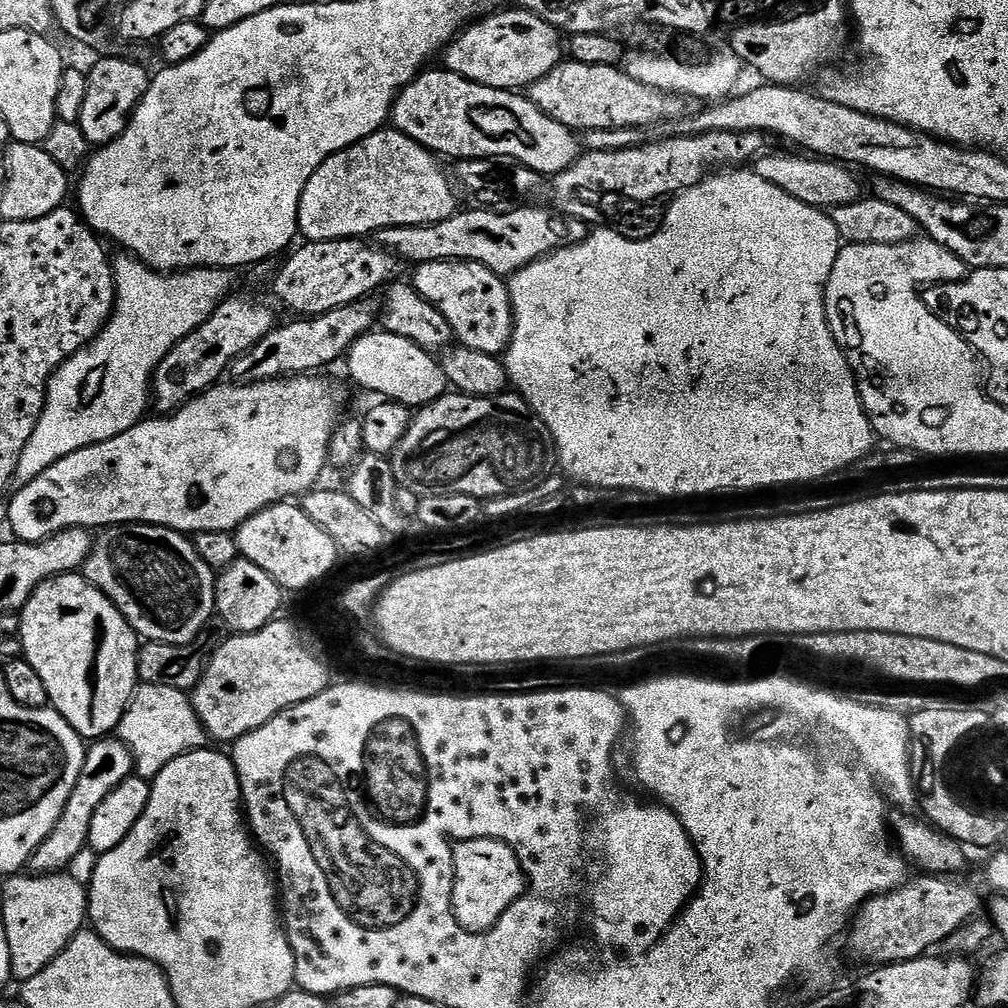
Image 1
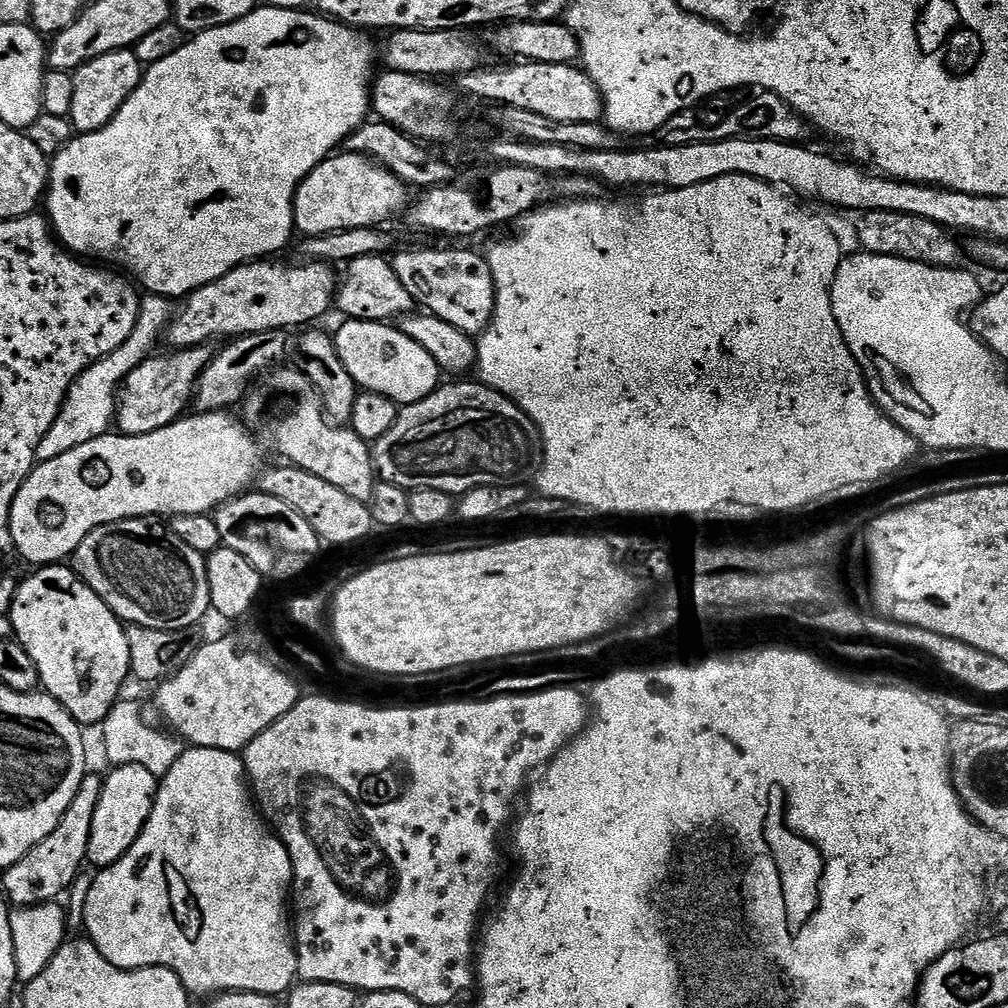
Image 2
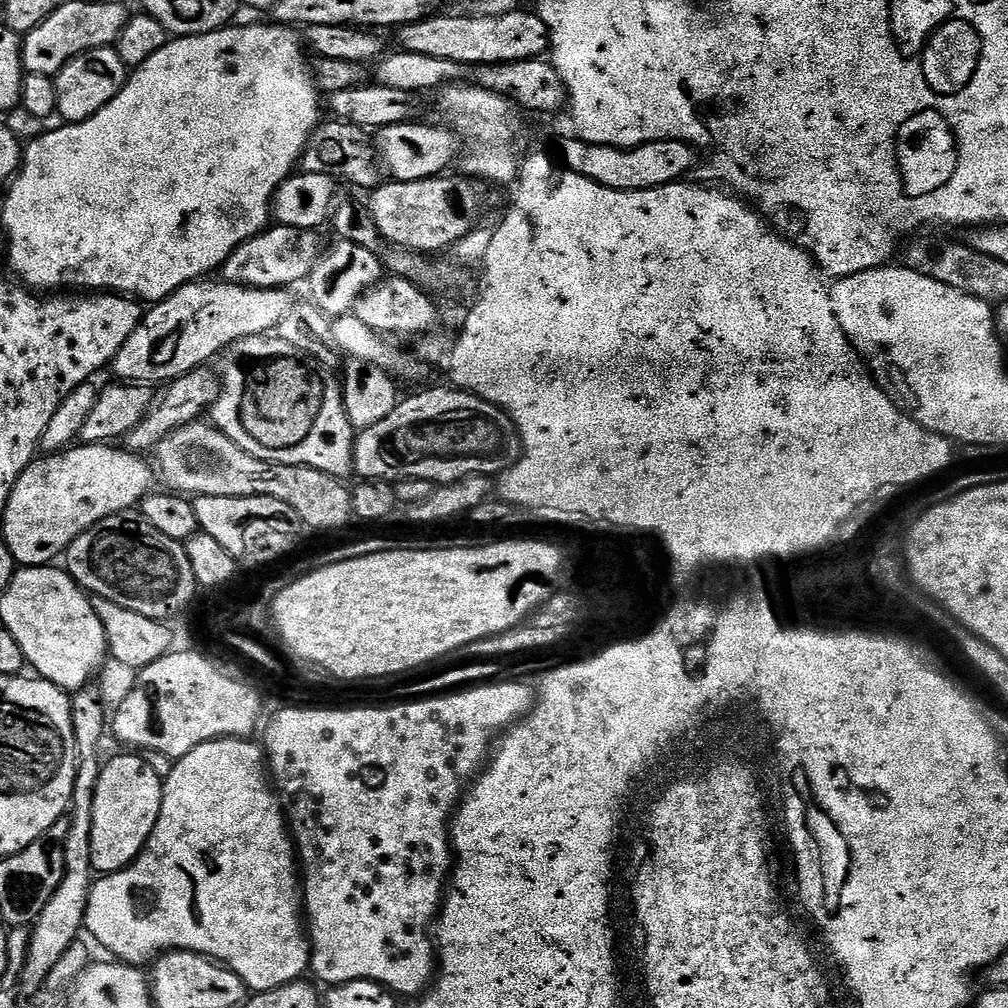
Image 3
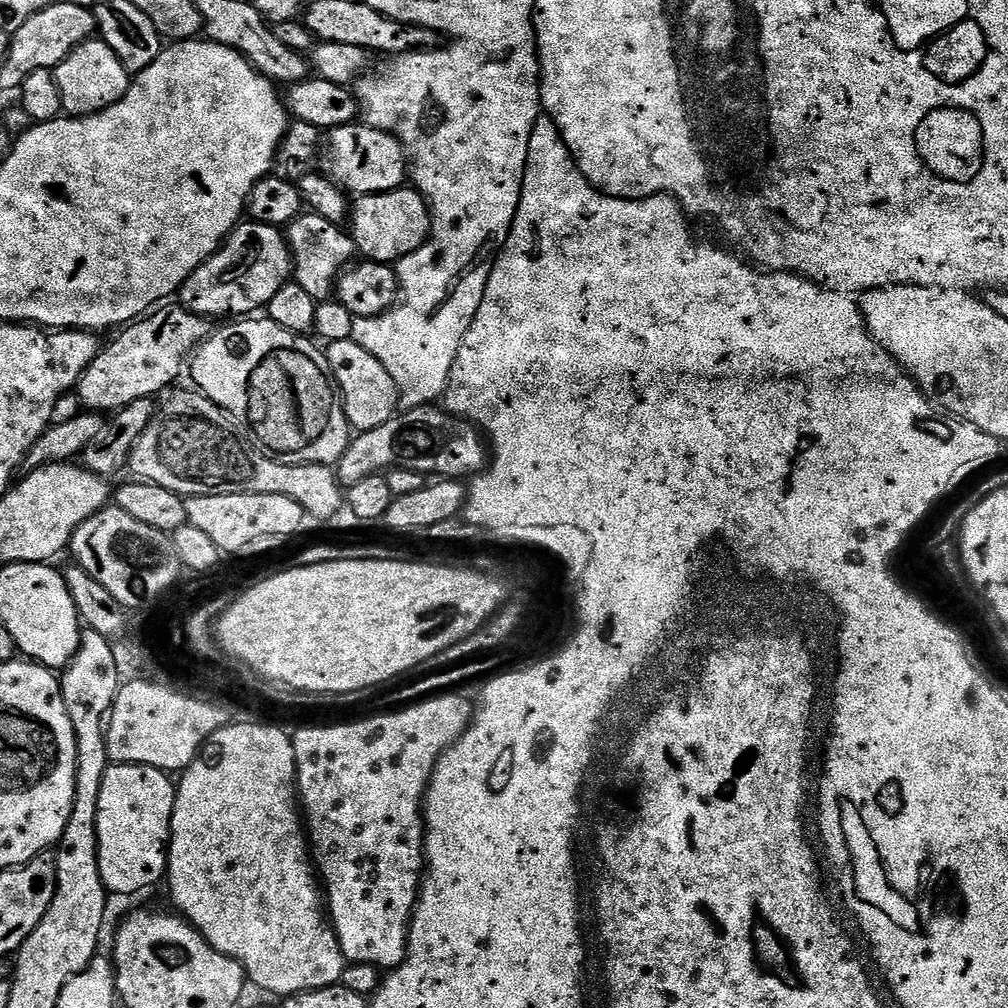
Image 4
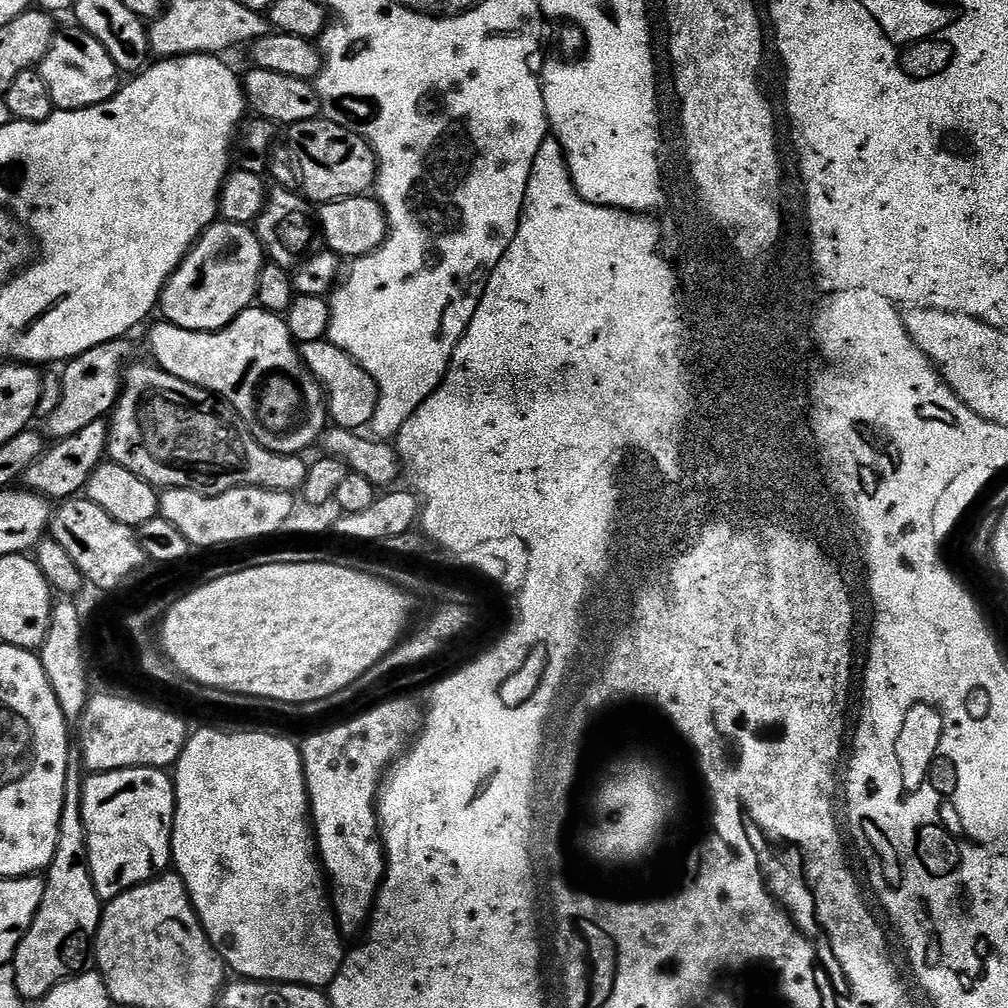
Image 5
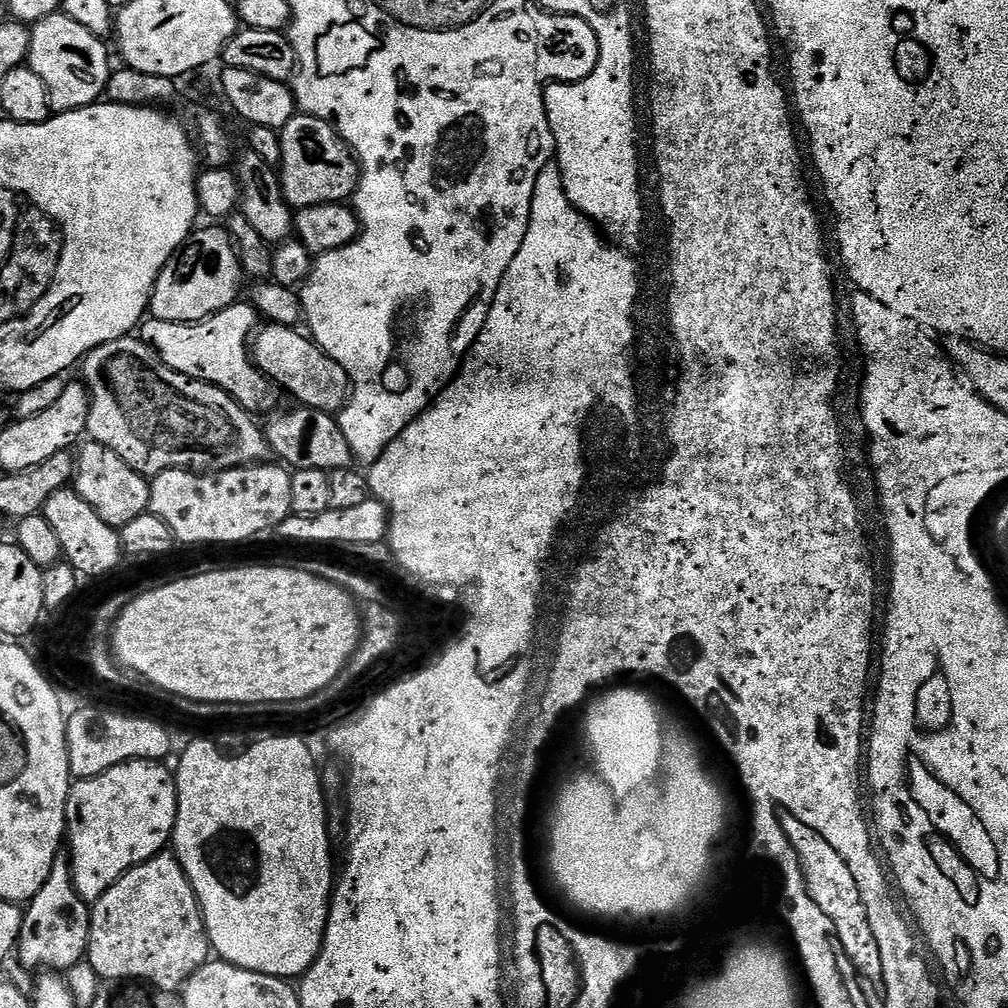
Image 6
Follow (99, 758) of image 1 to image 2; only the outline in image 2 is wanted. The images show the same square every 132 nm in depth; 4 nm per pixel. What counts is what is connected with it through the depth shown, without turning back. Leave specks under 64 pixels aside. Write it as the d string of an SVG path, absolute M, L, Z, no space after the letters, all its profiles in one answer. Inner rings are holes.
M85 775L74 802L70 802L66 814L54 831L42 843L34 846L34 850L30 850L30 854L23 856L17 864L3 869L3 895L9 905L29 908L35 904L51 904L59 901L59 896L75 882L80 867L85 867L88 858L90 826L94 822L94 810L98 806L103 785L104 781L99 775Z

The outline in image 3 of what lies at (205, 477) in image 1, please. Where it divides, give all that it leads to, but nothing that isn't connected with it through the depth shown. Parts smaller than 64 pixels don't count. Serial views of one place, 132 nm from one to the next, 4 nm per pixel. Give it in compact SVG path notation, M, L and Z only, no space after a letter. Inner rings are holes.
M105 442L102 444L86 444L81 443L80 448L69 447L67 450L57 450L51 454L41 455L39 458L32 461L30 467L20 475L20 481L12 488L12 497L8 500L6 510L2 514L4 520L3 539L8 543L8 549L12 551L12 557L16 559L17 565L20 566L48 566L53 563L55 556L63 557L67 553L68 547L71 546L83 532L89 532L98 522L102 522L106 518L110 518L119 512L126 512L135 509L137 505L143 501L144 497L153 491L152 472L154 476L154 468L151 463L148 464L143 455L135 452L129 452L127 447L113 446L111 443Z

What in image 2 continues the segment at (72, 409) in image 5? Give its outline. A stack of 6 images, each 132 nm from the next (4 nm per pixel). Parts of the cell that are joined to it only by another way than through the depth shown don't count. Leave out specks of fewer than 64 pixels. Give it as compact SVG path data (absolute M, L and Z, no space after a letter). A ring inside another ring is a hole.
M265 258L255 262L240 265L230 270L222 278L194 290L183 301L184 304L173 315L167 329L166 340L173 349L193 348L199 344L211 345L212 340L219 336L224 338L239 338L249 336L255 332L278 332L281 330L299 329L301 326L312 326L328 311L333 311L336 290L338 287L338 272L331 264L323 262L300 262L304 264L275 264L272 258Z

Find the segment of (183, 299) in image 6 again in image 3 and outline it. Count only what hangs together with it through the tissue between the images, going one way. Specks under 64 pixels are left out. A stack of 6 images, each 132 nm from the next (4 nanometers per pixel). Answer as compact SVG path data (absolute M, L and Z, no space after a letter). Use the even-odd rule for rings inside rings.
M285 224L269 227L256 235L252 240L247 240L242 246L238 246L232 252L230 258L224 263L222 269L222 280L225 284L241 284L247 288L287 288L292 284L307 281L312 275L314 266L320 261L326 244L320 241L321 233L316 230L305 230L302 228L291 228Z

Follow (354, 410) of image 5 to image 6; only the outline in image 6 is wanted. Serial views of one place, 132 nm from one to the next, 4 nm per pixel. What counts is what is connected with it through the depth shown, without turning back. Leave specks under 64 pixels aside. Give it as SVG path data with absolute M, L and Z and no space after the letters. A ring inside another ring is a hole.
M269 323L268 328L261 327L254 336L254 363L277 389L289 392L297 405L313 408L320 412L339 413L348 403L350 385L346 370L334 362L317 346L316 341L303 331L287 324Z

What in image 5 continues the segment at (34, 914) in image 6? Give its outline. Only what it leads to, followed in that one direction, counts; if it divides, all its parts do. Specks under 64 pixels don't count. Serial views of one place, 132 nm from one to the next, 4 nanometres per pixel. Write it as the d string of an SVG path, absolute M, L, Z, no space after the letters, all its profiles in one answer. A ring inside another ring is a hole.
M69 755L66 766L66 794L62 818L58 826L58 846L52 864L46 869L44 897L38 914L16 951L11 968L16 972L16 989L25 1001L39 1002L63 980L85 971L94 948L96 931L100 925L102 901L94 890L88 869L88 843L86 826L82 818L82 798L86 769L79 755Z

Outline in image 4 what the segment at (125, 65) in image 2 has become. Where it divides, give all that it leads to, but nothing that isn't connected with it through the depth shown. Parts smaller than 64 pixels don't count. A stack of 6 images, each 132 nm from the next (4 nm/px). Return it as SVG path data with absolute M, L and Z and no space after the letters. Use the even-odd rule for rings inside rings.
M99 38L82 42L54 71L64 112L72 118L93 116L114 106L126 94L130 83L130 74L122 62L118 62L118 54L114 54L114 50Z

